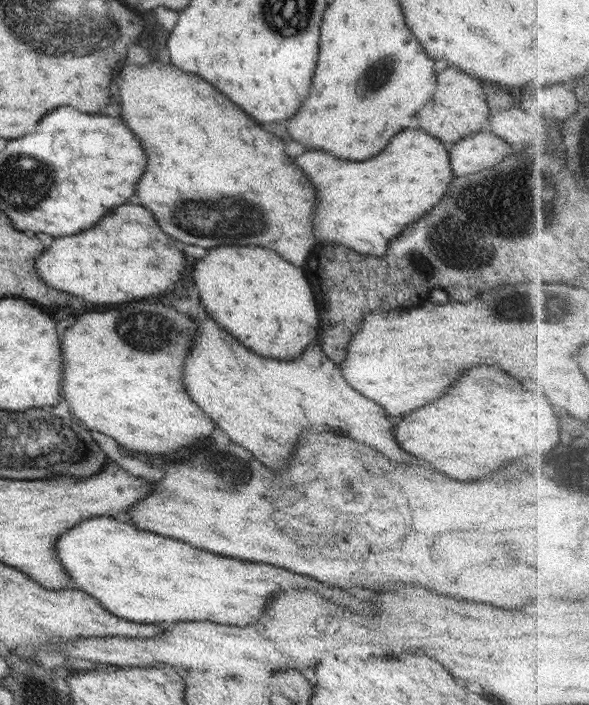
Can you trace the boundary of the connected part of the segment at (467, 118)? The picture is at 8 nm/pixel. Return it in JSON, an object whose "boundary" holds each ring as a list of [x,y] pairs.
{"boundary":[[[446,68],[442,72],[436,72],[436,78],[438,82],[434,98],[432,102],[428,102],[428,108],[418,114],[420,128],[442,142],[458,142],[464,136],[480,132],[482,126],[488,122],[488,116],[492,114],[486,106],[482,84],[476,78],[460,72],[458,68]]]}

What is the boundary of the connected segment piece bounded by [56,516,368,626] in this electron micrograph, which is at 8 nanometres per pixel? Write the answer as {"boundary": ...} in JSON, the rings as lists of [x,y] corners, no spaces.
{"boundary":[[[90,518],[64,532],[56,540],[56,558],[72,578],[72,588],[90,594],[118,618],[146,624],[210,620],[216,624],[246,626],[262,616],[268,594],[272,598],[280,588],[300,586],[318,590],[324,598],[334,598],[334,604],[368,614],[364,602],[316,580],[278,566],[222,558],[172,538],[148,534],[123,518],[112,518]]]}

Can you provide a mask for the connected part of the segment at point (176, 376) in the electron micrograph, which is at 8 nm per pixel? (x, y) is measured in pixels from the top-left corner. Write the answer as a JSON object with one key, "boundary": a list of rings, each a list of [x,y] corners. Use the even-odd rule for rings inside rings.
{"boundary":[[[146,300],[140,302],[130,302],[124,308],[118,310],[108,310],[108,312],[88,312],[84,316],[78,318],[78,322],[74,326],[70,326],[70,330],[64,332],[62,340],[62,358],[64,358],[64,366],[62,366],[62,398],[68,402],[70,412],[74,414],[74,418],[84,424],[88,430],[96,430],[102,432],[110,438],[114,438],[120,446],[134,450],[134,452],[150,452],[150,454],[166,454],[166,452],[174,452],[182,446],[190,446],[192,442],[196,442],[198,438],[206,438],[212,430],[218,428],[214,426],[214,422],[210,422],[210,418],[206,418],[206,414],[202,410],[198,410],[198,406],[194,406],[194,402],[190,402],[184,386],[182,386],[182,362],[186,356],[186,350],[190,348],[190,342],[194,338],[194,320],[188,318],[186,314],[176,312],[174,308],[168,308],[164,304],[150,304]]]}

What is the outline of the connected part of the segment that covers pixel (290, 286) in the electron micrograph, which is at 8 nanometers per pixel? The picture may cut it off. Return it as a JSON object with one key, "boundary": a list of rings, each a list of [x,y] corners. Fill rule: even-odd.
{"boundary":[[[218,246],[212,248],[206,258],[194,264],[194,284],[200,292],[200,300],[204,302],[210,316],[226,328],[234,338],[238,338],[246,348],[254,350],[256,354],[268,356],[281,361],[282,359],[298,358],[302,350],[316,340],[318,334],[318,306],[310,282],[306,280],[302,268],[290,266],[290,262],[282,260],[274,250],[266,250],[260,246]],[[226,286],[228,290],[220,290]],[[272,328],[300,328],[300,330],[272,330]]]}

